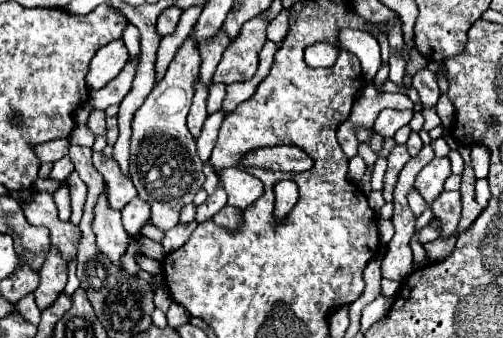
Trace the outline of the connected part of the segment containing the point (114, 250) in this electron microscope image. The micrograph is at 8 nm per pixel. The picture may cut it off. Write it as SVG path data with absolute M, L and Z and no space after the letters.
M104 184L102 194L94 206L94 222L92 230L96 234L98 248L116 264L120 266L120 256L128 246L128 234L120 222L120 210L114 210L108 204L108 186Z

